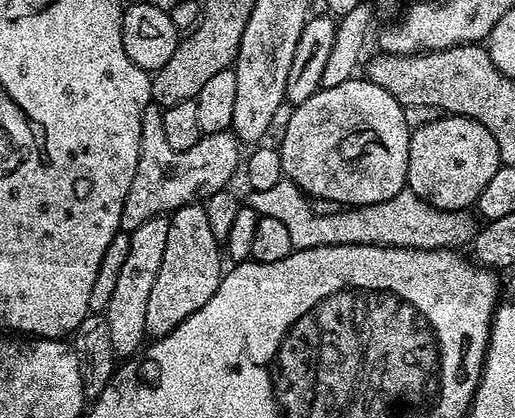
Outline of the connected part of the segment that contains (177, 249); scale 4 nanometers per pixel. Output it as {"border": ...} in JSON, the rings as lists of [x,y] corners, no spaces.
{"border":[[[203,203],[182,206],[171,213],[168,225],[170,234],[166,234],[162,270],[158,270],[146,302],[146,333],[152,338],[170,334],[187,316],[194,314],[194,310],[202,310],[202,306],[214,298],[214,290],[218,290],[226,271],[221,241],[216,240],[214,230],[210,230],[210,218],[206,218]]]}

